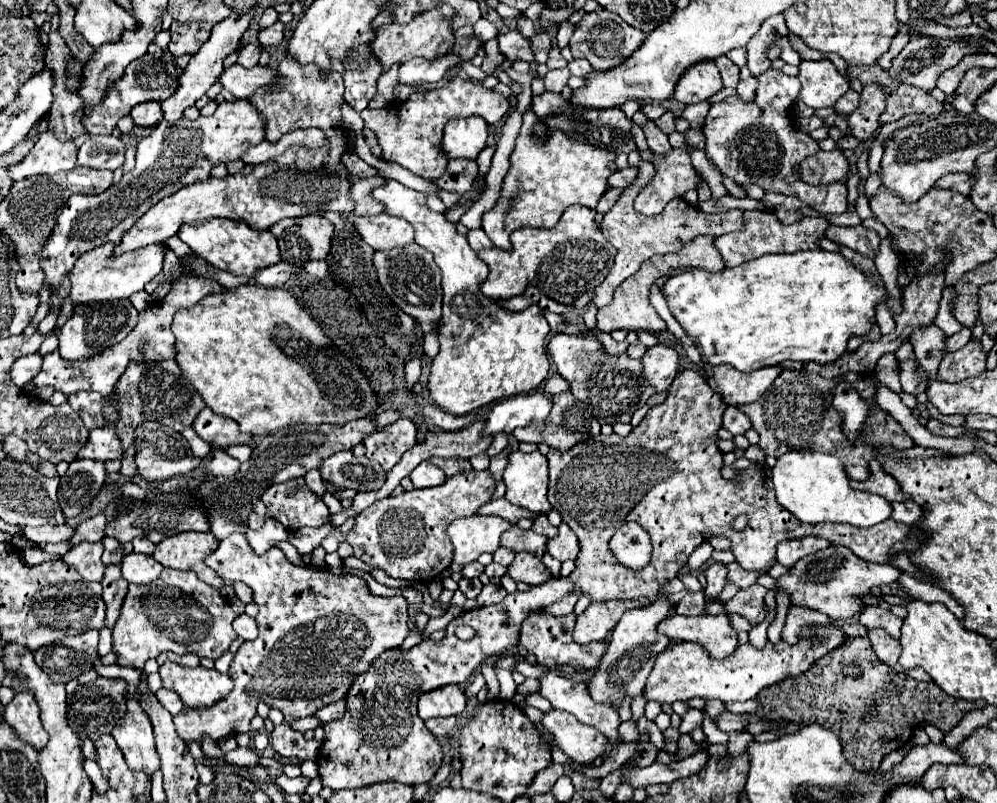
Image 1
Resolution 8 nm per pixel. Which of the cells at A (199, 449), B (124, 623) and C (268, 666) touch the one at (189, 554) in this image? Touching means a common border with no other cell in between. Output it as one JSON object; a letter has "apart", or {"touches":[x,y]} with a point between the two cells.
{"A":"apart","B":{"touches":[196,576]},"C":{"touches":[210,567]}}

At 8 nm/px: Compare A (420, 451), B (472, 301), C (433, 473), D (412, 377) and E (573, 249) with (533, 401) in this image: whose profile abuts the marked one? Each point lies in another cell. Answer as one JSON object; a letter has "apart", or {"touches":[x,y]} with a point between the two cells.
{"A":{"touches":[481,432]},"B":{"touches":[516,395]},"C":"apart","D":"apart","E":"apart"}

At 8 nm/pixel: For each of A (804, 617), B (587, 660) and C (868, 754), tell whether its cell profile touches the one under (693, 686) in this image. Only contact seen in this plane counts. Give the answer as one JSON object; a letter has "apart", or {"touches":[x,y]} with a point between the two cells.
{"A":{"touches":[804,626]},"B":"apart","C":{"touches":[803,672]}}

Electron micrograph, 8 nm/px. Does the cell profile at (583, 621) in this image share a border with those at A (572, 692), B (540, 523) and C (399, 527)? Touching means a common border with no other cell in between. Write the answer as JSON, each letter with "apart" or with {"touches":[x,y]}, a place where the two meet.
{"A":"apart","B":"apart","C":"apart"}

